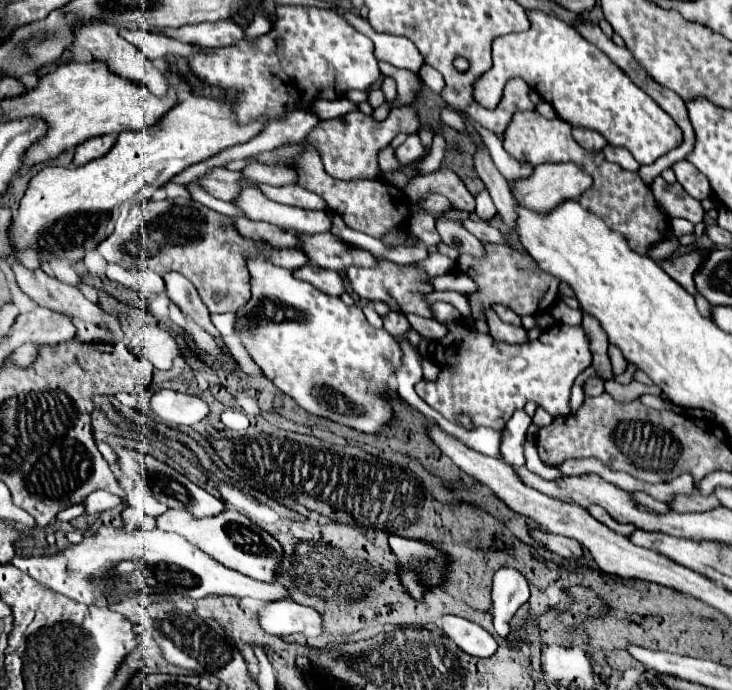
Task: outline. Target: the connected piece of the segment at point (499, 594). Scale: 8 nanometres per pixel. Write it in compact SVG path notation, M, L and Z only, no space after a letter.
M504 567L502 571L494 573L492 581L492 617L494 629L500 637L510 633L508 623L514 613L528 601L530 587L524 575L514 567Z

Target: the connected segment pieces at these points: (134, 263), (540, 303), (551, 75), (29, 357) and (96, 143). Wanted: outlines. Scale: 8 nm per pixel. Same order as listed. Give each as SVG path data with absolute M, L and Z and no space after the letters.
M148 199L146 203L136 205L134 209L130 209L130 215L126 219L124 225L120 225L106 241L102 241L102 245L98 245L98 253L108 261L108 263L118 263L124 269L142 269L148 267L150 271L162 275L162 273L182 273L188 281L194 283L194 287L198 289L198 295L202 299L202 303L208 307L208 311L214 313L234 313L236 309L240 309L242 305L248 303L250 299L250 273L246 267L246 261L250 257L266 257L270 259L274 265L284 267L284 269L300 269L302 265L308 265L308 257L306 253L302 253L300 249L270 249L266 245L260 245L256 241L250 241L246 237L242 237L240 233L236 233L234 225L230 225L230 217L212 211L208 207L204 207L202 203L196 203L192 199L164 199L164 201L154 201Z
M486 245L486 259L472 259L464 257L464 273L474 279L476 291L462 293L470 301L470 311L474 313L474 321L486 321L486 309L492 309L494 305L506 305L516 315L540 315L546 313L552 303L558 299L558 285L560 279L544 273L530 261L526 253L520 253L518 249L510 249L508 245Z
M528 11L532 27L524 33L496 37L492 43L494 65L478 81L472 95L486 107L496 109L502 89L508 79L524 79L558 115L570 125L596 129L610 145L628 149L640 165L650 165L670 149L682 143L680 127L670 121L670 115L658 109L658 103L636 87L606 53L582 39L580 33L564 21L542 11Z
M26 343L26 345L18 347L10 357L16 361L16 365L28 367L34 361L34 357L36 357L36 345L34 343Z
M102 135L102 137L88 139L86 143L82 143L82 145L76 147L74 165L84 165L84 163L88 163L92 159L98 159L98 157L106 155L112 145L114 145L114 139L110 135Z

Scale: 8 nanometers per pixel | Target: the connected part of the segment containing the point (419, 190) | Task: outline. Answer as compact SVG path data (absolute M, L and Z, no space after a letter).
M438 169L430 175L416 175L404 187L406 197L414 203L418 197L426 197L426 193L440 193L446 195L452 209L460 211L474 211L474 195L466 189L464 181L452 169Z

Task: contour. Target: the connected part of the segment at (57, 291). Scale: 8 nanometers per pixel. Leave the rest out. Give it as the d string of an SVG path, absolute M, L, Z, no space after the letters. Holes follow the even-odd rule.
M10 261L10 267L14 271L14 277L16 277L16 283L18 287L32 299L36 301L38 305L50 309L50 311L56 311L56 313L62 313L66 317L70 317L74 321L74 327L76 327L76 337L80 341L86 341L86 343L118 343L118 341L124 341L126 335L122 331L122 327L118 325L118 321L114 321L112 315L108 315L106 311L100 309L100 305L88 301L82 291L74 285L66 285L62 281L58 281L56 277L50 277L46 275L42 269L26 269L22 267L20 263L16 261ZM100 325L106 325L106 329L110 329L110 333L114 333L114 337L110 337L110 333L106 333L106 329L102 329Z

